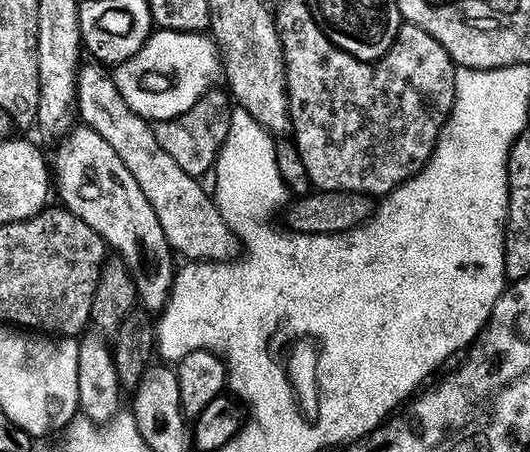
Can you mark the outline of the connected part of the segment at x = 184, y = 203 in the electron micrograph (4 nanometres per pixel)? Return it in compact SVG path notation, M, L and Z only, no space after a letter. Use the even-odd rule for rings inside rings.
M84 67L78 75L77 114L82 118L80 121L109 142L121 162L137 180L149 204L179 204L179 236L181 232L193 232L193 228L183 230L181 224L217 224L217 205L200 187L200 181L191 178L174 163L173 158L157 144L154 129L148 121L128 108L114 81L108 75L106 77L101 74L98 67L92 67Z

